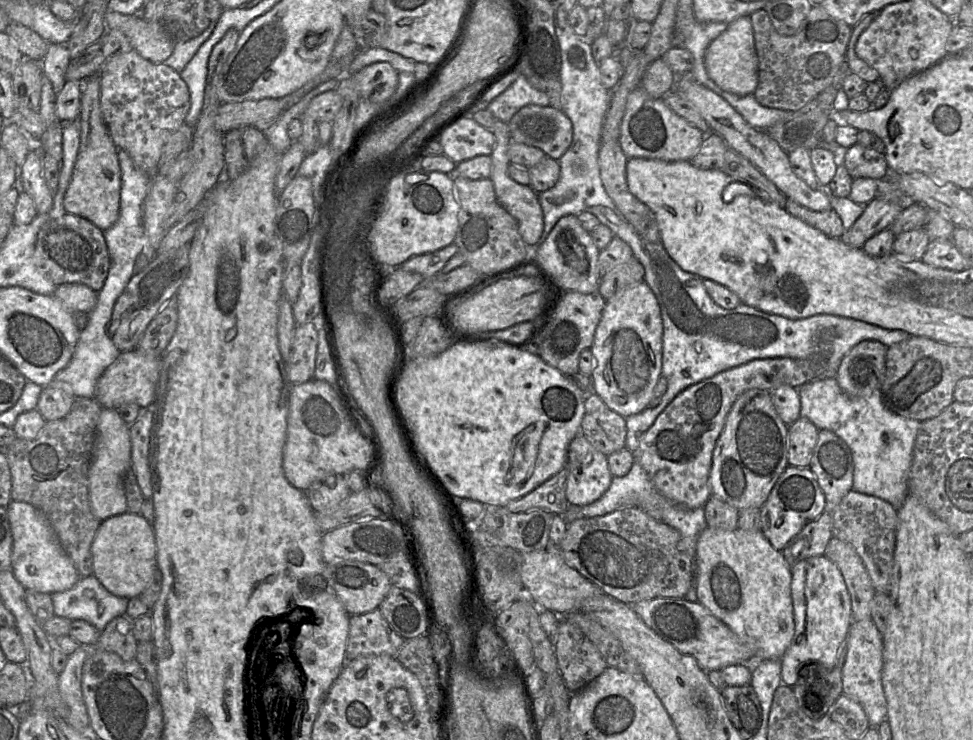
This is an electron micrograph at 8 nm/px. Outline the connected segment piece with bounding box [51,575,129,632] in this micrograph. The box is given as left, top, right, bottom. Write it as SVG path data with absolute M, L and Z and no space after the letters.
M94 576L80 577L69 590L51 594L54 615L84 620L102 632L108 623L126 614L129 599L111 594Z

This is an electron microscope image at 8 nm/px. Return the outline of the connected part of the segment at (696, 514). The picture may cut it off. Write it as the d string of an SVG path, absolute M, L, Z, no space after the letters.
M634 461L630 471L625 476L613 476L609 488L598 500L584 506L569 504L562 517L567 523L570 523L571 521L580 518L603 516L617 509L626 507L642 508L652 518L658 518L659 521L668 524L680 532L682 539L685 542L685 550L691 557L693 563L692 586L686 594L685 599L691 602L698 602L696 591L698 566L696 557L696 544L699 535L704 530L704 528L707 527L704 508L701 507L696 509L686 509L669 501L656 490L648 474L638 462Z

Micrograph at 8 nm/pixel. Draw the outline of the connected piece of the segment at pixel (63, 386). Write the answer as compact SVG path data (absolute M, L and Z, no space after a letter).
M51 381L43 387L37 410L45 421L53 421L66 416L72 408L75 397L65 382Z

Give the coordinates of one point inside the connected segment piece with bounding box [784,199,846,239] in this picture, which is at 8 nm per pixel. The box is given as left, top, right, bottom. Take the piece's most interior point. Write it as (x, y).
(828, 222)

